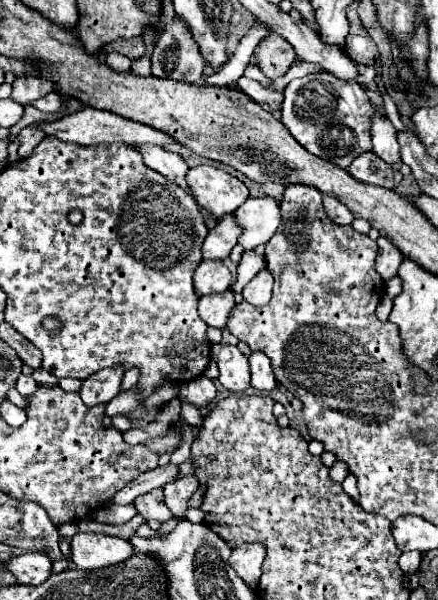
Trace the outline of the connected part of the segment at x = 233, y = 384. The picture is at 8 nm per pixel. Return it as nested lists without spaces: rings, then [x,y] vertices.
[[[213,345],[213,361],[219,367],[219,383],[229,393],[243,393],[251,387],[247,357],[235,345]]]

